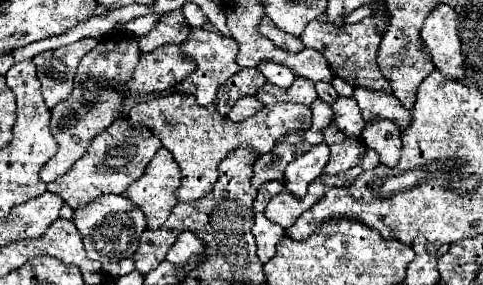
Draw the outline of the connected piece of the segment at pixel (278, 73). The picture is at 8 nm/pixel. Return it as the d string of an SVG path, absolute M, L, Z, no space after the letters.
M262 61L262 63L256 65L256 67L262 71L262 75L266 77L268 83L278 85L278 87L282 87L282 89L290 87L292 81L296 79L296 73L294 73L290 67L280 65L280 63L274 63L274 61Z

